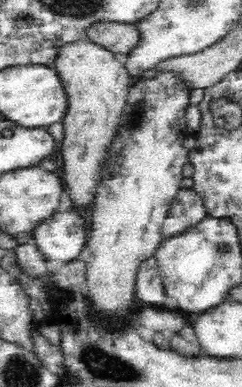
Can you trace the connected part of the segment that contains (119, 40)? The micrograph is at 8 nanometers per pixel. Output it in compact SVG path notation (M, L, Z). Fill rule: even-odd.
M103 21L93 24L88 28L87 36L124 58L142 42L139 28L133 21Z

